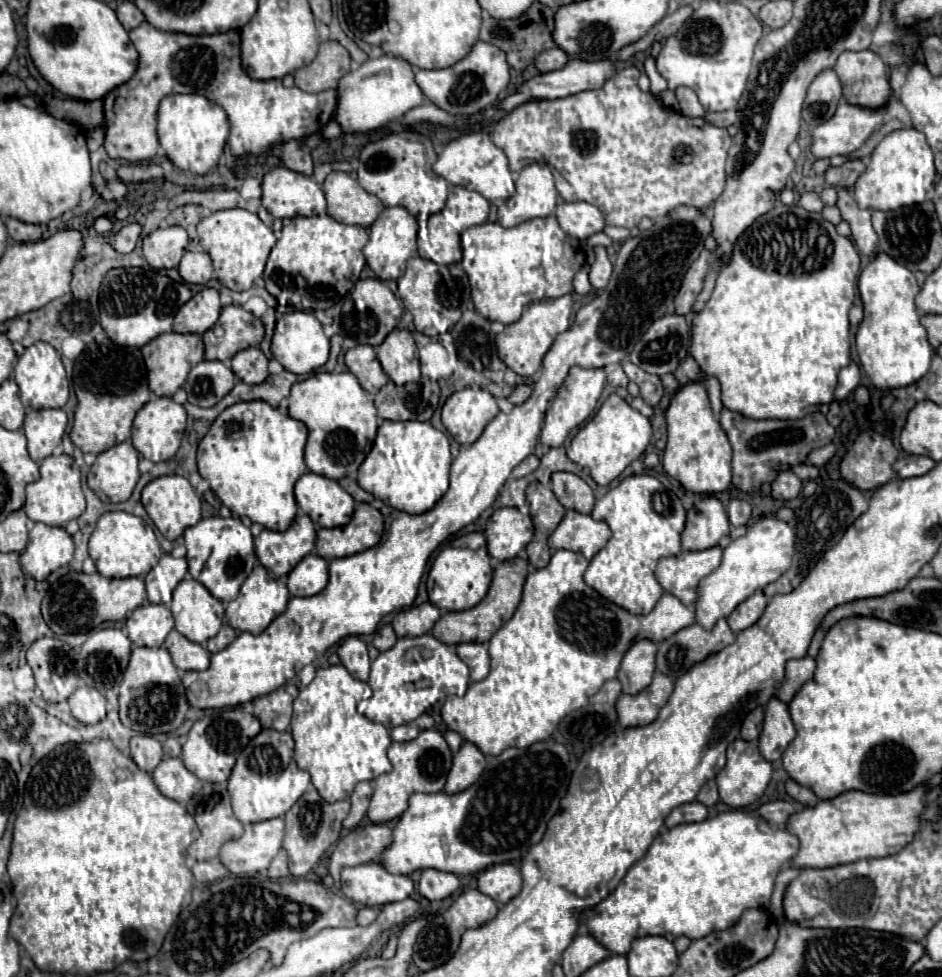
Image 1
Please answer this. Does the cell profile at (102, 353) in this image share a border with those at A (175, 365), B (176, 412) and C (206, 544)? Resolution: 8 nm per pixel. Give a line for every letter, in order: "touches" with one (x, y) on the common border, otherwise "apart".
A: touches (146, 376)
B: touches (134, 416)
C: apart

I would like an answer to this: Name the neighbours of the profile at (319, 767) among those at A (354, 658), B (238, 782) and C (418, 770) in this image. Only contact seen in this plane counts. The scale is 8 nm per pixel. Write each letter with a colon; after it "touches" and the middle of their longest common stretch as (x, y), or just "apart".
A: touches (351, 674)
B: touches (295, 759)
C: touches (389, 762)

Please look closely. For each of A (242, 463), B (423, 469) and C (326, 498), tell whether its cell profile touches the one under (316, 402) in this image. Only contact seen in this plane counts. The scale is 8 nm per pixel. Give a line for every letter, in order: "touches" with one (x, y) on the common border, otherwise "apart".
A: touches (306, 438)
B: touches (369, 451)
C: touches (322, 475)

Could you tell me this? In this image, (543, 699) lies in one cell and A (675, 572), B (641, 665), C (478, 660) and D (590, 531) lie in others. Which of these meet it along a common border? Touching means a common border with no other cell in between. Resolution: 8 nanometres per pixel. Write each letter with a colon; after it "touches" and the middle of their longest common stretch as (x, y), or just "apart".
A: touches (678, 599)
B: touches (629, 648)
C: touches (489, 666)
D: touches (573, 550)

